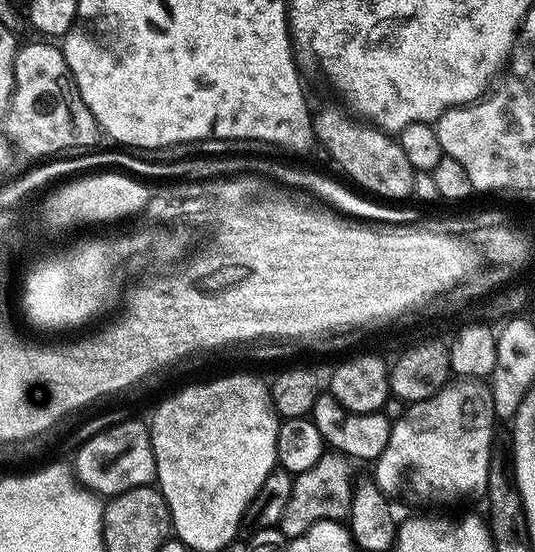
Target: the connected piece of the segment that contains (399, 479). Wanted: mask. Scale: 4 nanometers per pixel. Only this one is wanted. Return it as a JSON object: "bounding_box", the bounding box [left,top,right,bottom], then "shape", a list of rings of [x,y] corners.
{"bounding_box":[374,385,496,503],"shape":[[[448,385],[439,390],[439,392],[433,394],[430,398],[426,398],[420,402],[409,404],[404,410],[406,410],[399,418],[396,417],[393,420],[391,427],[390,441],[386,443],[386,447],[375,460],[374,466],[374,481],[378,488],[390,497],[400,495],[402,493],[412,493],[418,501],[424,499],[432,501],[434,503],[440,501],[442,503],[446,501],[452,501],[455,497],[462,497],[472,491],[476,491],[483,494],[488,488],[489,469],[492,464],[492,457],[490,457],[490,451],[492,449],[492,433],[494,431],[494,424],[496,424],[496,418],[494,416],[493,403],[491,398],[487,395],[478,395],[471,393],[466,387],[452,387]]]}

